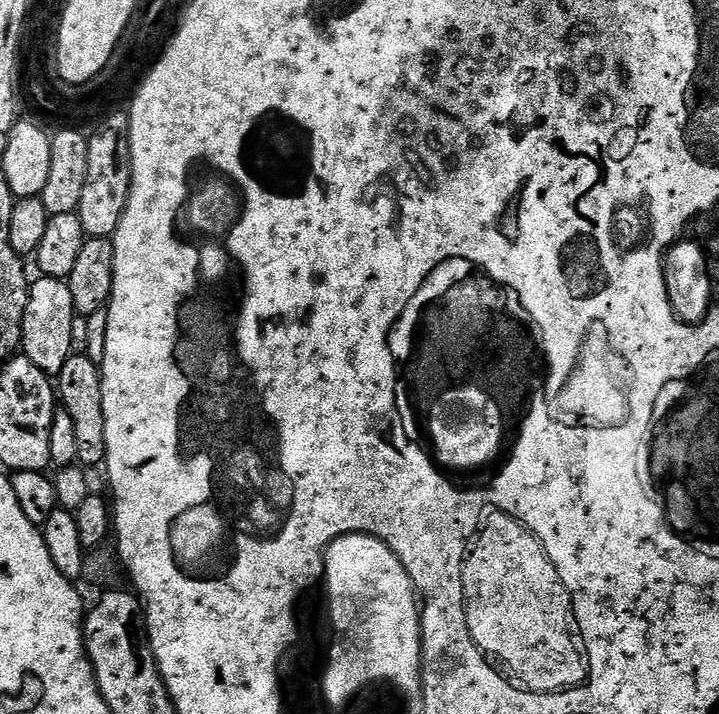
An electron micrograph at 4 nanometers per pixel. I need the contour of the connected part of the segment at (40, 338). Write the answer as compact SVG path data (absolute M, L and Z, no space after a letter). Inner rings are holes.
M44 276L37 284L35 281L28 294L28 309L24 311L23 355L46 375L59 377L60 371L74 354L72 339L76 336L76 320L78 321L78 313L74 294L63 279Z

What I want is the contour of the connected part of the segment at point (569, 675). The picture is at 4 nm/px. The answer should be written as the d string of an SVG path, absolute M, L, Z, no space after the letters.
M507 514L495 515L489 520L487 517L482 528L482 542L478 549L470 552L470 580L472 576L473 582L476 583L474 628L478 633L479 646L489 657L497 656L508 667L507 675L524 692L559 696L563 692L577 691L589 683L589 641L580 630L573 594L565 586L540 539L516 517Z

